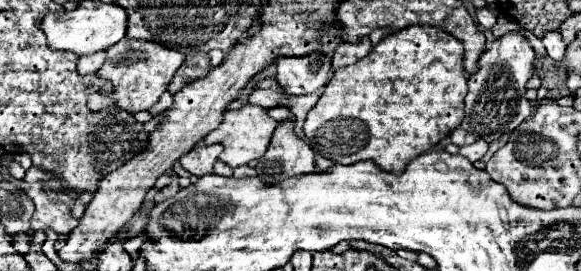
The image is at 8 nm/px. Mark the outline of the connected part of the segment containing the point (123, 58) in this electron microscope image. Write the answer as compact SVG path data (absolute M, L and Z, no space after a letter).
M122 38L122 42L110 46L106 50L106 62L98 70L98 74L114 84L112 96L102 96L102 94L92 94L88 98L88 108L90 110L102 110L104 106L116 104L128 112L140 112L140 110L150 110L160 96L168 90L168 84L174 76L174 72L180 68L184 62L184 54L170 50L162 44L148 42L148 40L128 40Z

